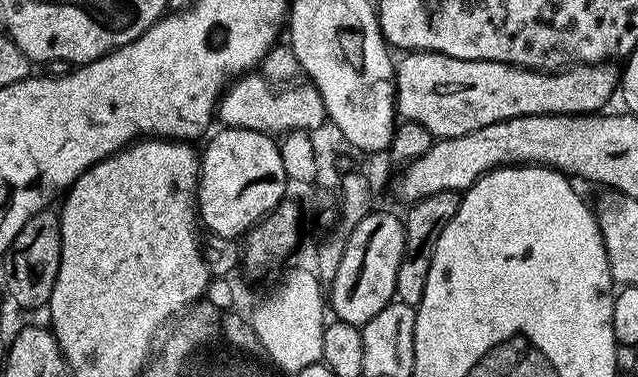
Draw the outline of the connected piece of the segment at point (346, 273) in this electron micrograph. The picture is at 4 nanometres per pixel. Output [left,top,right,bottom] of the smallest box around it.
[328,211,406,327]

